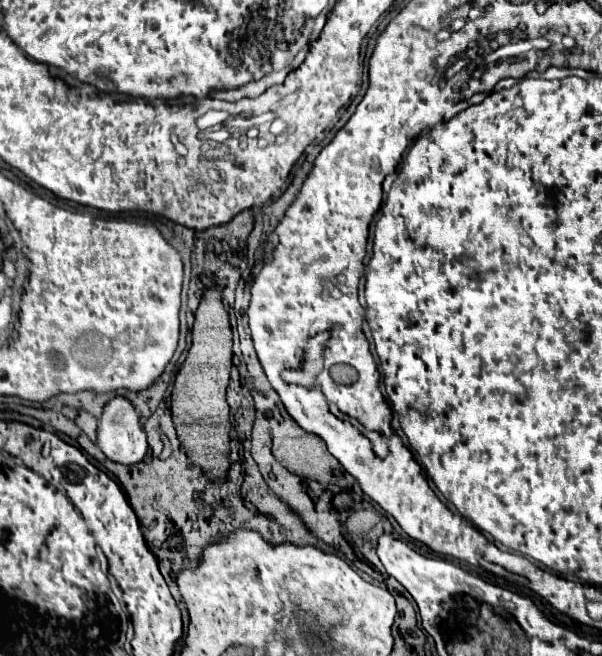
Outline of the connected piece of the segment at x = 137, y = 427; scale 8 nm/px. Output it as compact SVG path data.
M114 397L106 403L96 443L108 459L124 465L140 463L146 457L148 441L140 423L140 411L126 397Z

